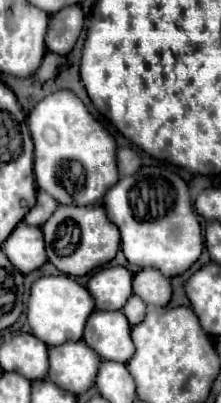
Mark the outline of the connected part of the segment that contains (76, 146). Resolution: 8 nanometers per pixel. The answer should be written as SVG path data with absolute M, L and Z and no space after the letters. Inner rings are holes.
M68 89L44 97L28 115L28 129L34 141L34 175L40 189L50 193L58 203L74 203L74 195L66 191L60 181L64 163L80 163L86 173L86 187L82 185L82 203L98 203L104 193L118 181L116 169L116 141L114 137L86 111L86 105ZM88 189L88 197L84 197Z

